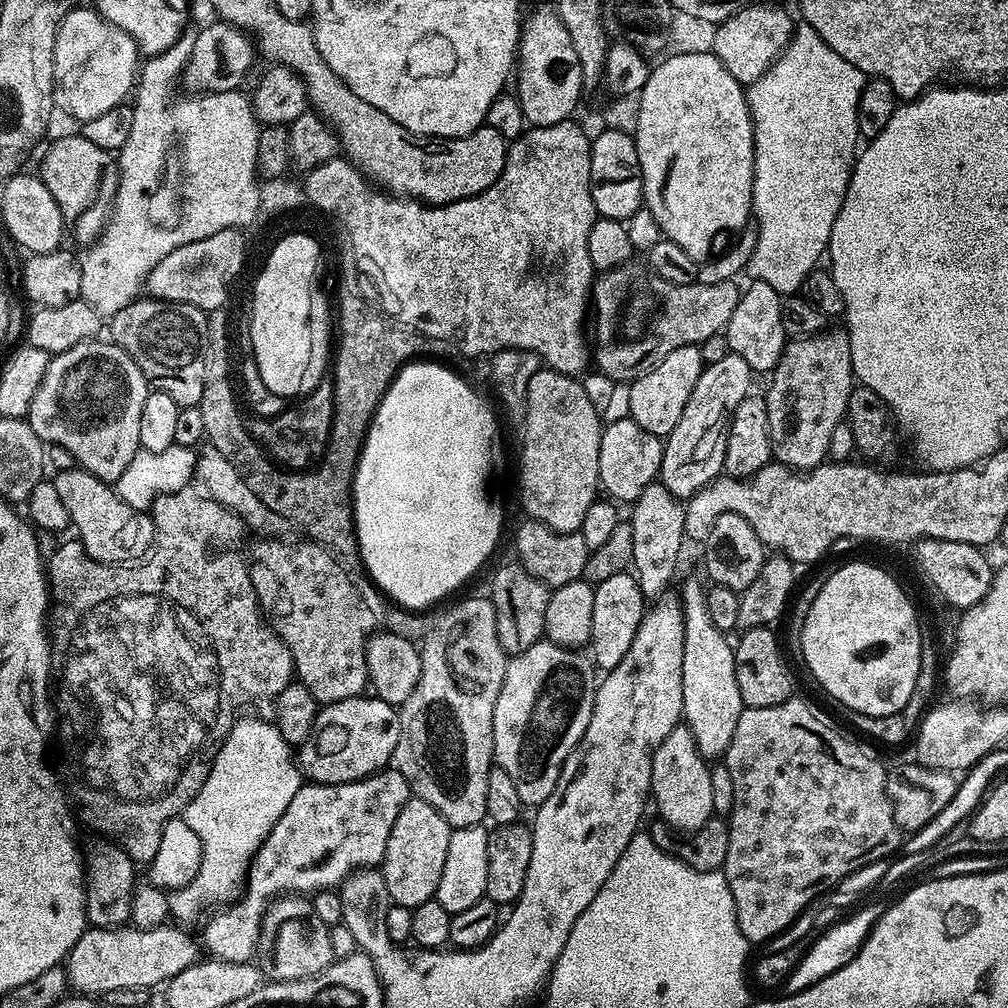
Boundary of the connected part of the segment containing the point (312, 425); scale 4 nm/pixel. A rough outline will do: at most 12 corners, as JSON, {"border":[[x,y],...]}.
{"border":[[318,385],[251,434],[277,465],[308,470],[328,449],[332,385]]}

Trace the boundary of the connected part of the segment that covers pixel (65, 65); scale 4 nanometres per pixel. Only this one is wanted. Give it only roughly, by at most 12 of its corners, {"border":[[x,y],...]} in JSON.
{"border":[[95,7],[54,42],[56,108],[76,122],[133,95],[142,53]]}

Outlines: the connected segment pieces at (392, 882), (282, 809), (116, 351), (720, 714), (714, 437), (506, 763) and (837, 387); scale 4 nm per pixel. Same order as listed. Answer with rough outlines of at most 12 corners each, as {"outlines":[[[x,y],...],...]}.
{"outlines":[[[405,802],[382,865],[392,904],[435,897],[452,829],[430,803]],[[237,719],[182,819],[202,844],[171,919],[231,905],[302,783],[275,723]],[[116,343],[49,359],[26,419],[116,482],[150,381]],[[688,580],[682,720],[720,758],[745,710],[736,653]],[[733,352],[704,365],[664,440],[658,480],[688,501],[723,473],[753,391]],[[547,638],[507,661],[493,754],[525,806],[550,798],[598,669]],[[847,333],[791,339],[765,391],[773,459],[811,471],[851,403]]]}

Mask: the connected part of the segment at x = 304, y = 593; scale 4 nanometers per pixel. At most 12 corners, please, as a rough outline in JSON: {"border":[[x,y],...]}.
{"border":[[254,540],[261,613],[320,706],[365,695],[373,611],[317,544]]}

